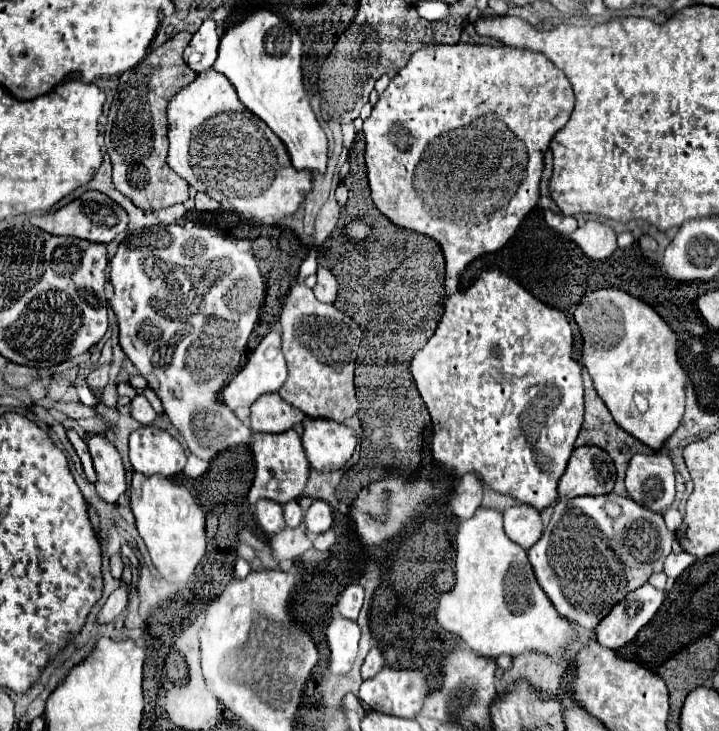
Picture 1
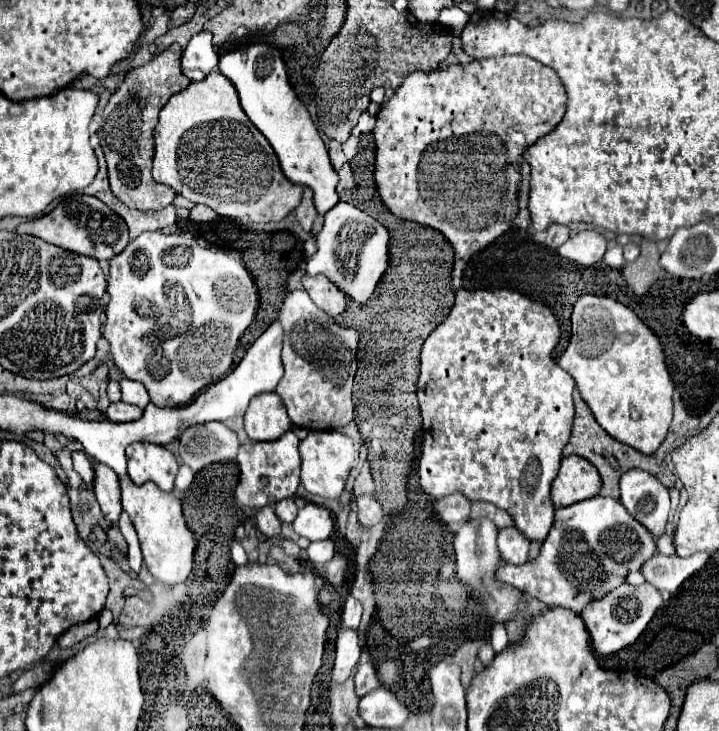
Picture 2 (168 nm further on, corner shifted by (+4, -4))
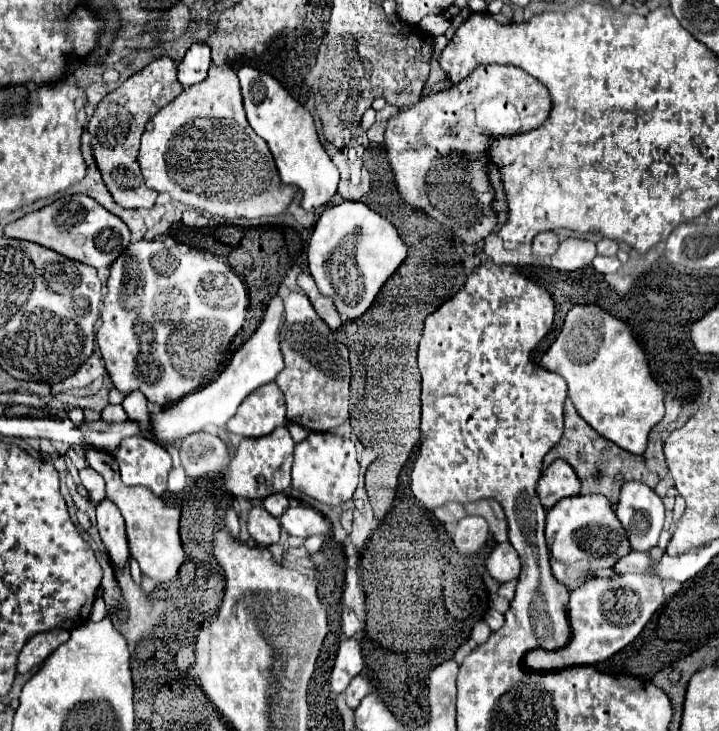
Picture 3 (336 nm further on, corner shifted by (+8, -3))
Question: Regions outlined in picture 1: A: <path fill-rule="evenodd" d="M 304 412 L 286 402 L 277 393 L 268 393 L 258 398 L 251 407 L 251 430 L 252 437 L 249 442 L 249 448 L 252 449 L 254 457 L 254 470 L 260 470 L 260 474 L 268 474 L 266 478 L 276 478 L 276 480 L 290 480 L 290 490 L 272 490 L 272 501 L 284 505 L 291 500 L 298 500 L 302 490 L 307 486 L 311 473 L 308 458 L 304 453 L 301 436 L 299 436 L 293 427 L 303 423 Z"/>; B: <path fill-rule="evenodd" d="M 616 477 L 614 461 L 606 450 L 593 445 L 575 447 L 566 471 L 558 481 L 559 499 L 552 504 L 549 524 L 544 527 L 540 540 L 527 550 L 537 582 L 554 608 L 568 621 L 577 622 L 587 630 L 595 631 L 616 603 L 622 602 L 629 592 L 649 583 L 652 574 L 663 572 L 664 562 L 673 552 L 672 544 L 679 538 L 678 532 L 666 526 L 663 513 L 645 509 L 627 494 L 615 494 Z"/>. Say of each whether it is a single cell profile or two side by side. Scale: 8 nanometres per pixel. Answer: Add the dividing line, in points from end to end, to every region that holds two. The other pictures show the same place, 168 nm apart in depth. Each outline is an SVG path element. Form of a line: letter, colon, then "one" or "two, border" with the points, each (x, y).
A: two, border (292, 429), (275, 433), (253, 433)
B: two, border (612, 491), (598, 495), (587, 494), (571, 498), (559, 498)

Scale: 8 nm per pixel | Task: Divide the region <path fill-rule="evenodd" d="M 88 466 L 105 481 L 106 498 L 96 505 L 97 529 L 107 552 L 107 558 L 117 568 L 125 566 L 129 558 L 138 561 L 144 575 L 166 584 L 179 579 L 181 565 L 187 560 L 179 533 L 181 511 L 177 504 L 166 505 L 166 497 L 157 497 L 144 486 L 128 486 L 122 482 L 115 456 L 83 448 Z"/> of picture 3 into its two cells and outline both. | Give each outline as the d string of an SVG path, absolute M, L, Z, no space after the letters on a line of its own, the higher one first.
M83 448L88 466L97 471L105 481L106 498L115 503L125 522L129 545L129 556L136 559L144 575L158 583L166 584L179 579L181 565L187 560L179 533L181 511L177 504L166 505L166 497L157 497L144 486L128 486L122 482L115 456L96 452L93 448Z
M105 498L96 505L97 529L107 552L107 558L117 568L130 558L125 522L113 501Z

